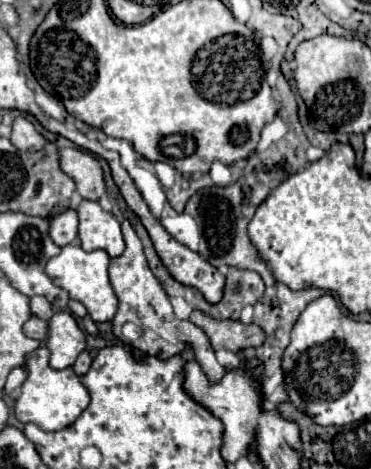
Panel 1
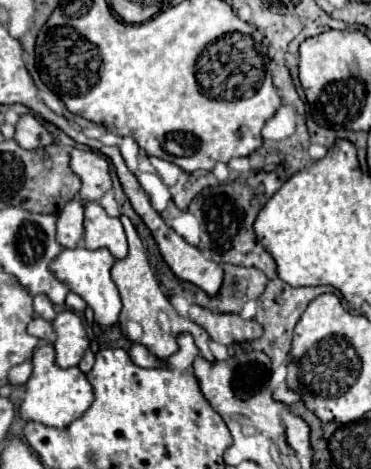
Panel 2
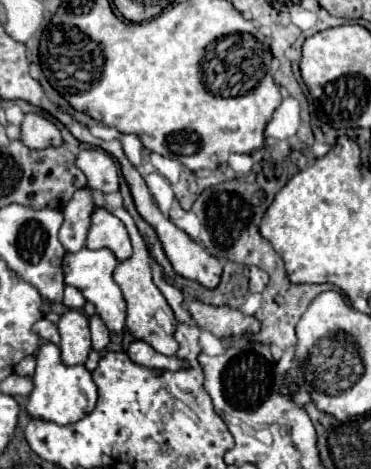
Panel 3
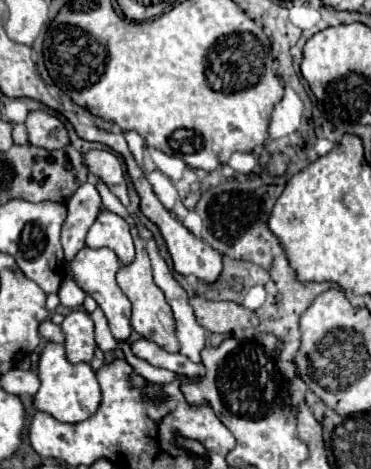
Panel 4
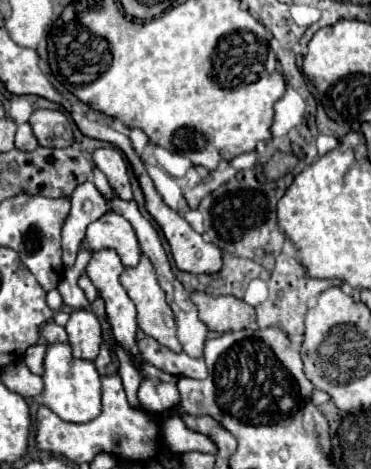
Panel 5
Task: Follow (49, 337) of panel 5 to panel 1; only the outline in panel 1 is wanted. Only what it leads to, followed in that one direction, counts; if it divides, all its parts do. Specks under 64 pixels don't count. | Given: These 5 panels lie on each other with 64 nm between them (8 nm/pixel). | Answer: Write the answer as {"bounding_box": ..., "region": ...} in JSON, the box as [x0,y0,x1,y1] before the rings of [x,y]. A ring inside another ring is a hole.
{"bounding_box":[24,316,48,342],"region":[[[32,316],[32,318],[24,324],[24,334],[26,334],[28,338],[36,338],[36,340],[40,340],[40,342],[46,342],[46,338],[48,338],[48,322]]]}

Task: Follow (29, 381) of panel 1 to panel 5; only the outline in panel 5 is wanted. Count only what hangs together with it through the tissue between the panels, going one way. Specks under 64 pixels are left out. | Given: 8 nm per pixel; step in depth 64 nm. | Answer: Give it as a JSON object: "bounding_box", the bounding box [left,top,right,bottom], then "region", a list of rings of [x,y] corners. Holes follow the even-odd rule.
{"bounding_box":[42,344,102,422],"region":[[[48,344],[44,358],[44,392],[42,404],[66,422],[90,422],[100,414],[102,384],[92,360],[76,360],[68,344]]]}

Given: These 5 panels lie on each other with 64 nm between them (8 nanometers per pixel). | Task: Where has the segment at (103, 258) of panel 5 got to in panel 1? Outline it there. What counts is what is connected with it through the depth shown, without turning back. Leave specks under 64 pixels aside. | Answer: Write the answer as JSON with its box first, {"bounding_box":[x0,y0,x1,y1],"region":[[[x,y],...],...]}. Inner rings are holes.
{"bounding_box":[46,244,118,322],"region":[[[68,244],[60,250],[58,256],[48,260],[46,274],[54,280],[54,284],[68,290],[70,298],[80,300],[88,308],[94,322],[108,322],[108,320],[112,320],[112,316],[116,314],[116,308],[118,308],[114,288],[108,280],[108,264],[110,264],[108,252],[104,252],[104,250],[86,252],[78,244]]]}

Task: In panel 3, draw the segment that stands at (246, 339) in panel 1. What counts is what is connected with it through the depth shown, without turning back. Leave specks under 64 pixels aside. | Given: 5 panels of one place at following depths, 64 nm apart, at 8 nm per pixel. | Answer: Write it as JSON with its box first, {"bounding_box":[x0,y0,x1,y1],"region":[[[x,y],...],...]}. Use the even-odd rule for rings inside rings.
{"bounding_box":[190,300,260,338],"region":[[[200,300],[190,302],[190,314],[202,330],[208,330],[218,338],[240,336],[246,332],[256,332],[260,328],[260,322],[254,316],[246,316],[238,308],[216,308]]]}

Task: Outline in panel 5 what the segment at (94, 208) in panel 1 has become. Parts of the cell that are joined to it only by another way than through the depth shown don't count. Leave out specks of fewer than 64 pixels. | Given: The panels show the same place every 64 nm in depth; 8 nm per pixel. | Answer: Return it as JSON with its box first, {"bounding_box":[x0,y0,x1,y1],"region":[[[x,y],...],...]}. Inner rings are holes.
{"bounding_box":[86,212,140,266],"region":[[[106,212],[102,218],[92,222],[86,232],[86,244],[92,250],[114,248],[124,266],[136,266],[140,262],[140,244],[136,240],[136,232],[132,232],[132,224],[124,220],[124,216],[116,212]]]}

